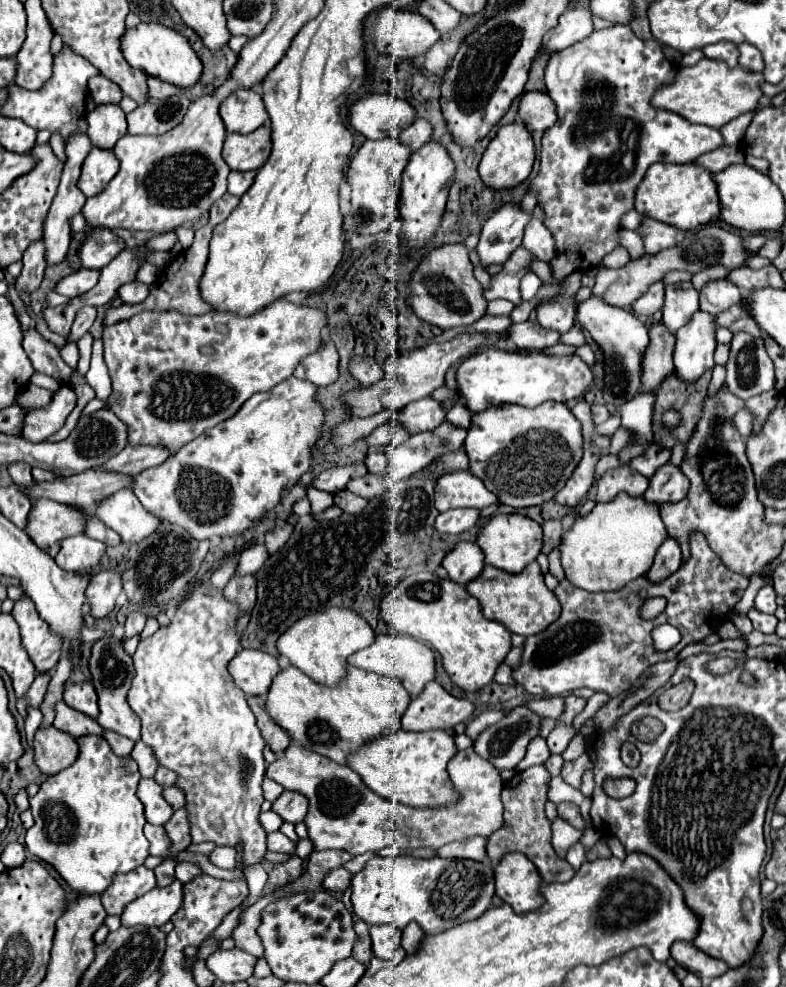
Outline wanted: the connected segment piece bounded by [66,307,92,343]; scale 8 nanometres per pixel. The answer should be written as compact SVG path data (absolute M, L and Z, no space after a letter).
M84 307L84 311L78 311L76 321L72 325L72 331L70 331L66 343L76 343L90 327L92 327L92 309L90 307Z

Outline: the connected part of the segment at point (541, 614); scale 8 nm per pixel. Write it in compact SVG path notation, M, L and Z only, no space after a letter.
M536 561L516 575L494 569L492 565L486 565L484 575L480 575L476 583L468 583L466 589L472 597L480 601L482 613L486 619L498 621L510 633L518 633L522 637L530 637L544 631L550 623L554 623L560 617L560 603L556 595L546 587L540 565Z

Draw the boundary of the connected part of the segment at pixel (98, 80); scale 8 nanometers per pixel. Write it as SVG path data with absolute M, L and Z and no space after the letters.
M102 73L88 81L88 89L90 89L90 95L94 97L96 105L100 105L100 103L120 103L120 99L122 99L122 89L114 81L104 77Z

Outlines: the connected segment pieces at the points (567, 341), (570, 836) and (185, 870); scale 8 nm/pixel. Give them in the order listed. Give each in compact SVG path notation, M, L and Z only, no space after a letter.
M574 327L572 331L568 331L568 333L564 333L564 335L560 337L560 343L564 343L564 345L572 345L572 347L580 347L580 345L584 345L586 341L584 341L582 331Z
M556 817L552 821L552 847L556 849L556 853L562 859L566 857L566 851L572 847L572 843L580 841L580 837L582 837L582 831L578 831L576 827L572 827L564 819Z
M178 863L176 865L176 879L182 883L188 883L188 879L194 879L196 875L202 875L202 871L194 863Z

